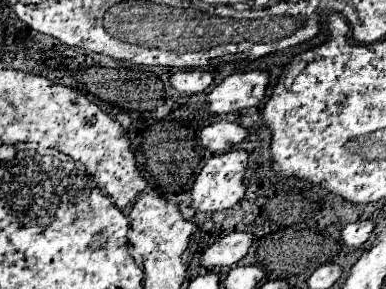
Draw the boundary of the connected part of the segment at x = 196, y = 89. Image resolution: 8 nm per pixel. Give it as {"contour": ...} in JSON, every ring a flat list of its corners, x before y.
{"contour":[[176,71,170,75,170,83,180,93,200,93,212,83,208,71]]}

